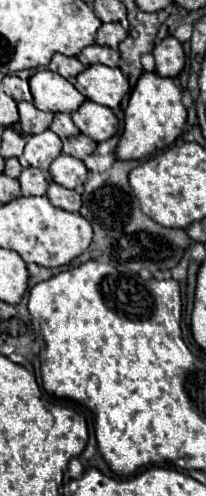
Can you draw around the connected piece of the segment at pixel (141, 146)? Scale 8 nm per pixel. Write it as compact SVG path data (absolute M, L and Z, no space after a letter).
M144 72L132 90L128 108L124 112L124 132L116 146L118 160L142 160L148 158L170 144L180 136L186 122L186 108L182 104L180 88L172 82L172 78L162 78L158 74Z

